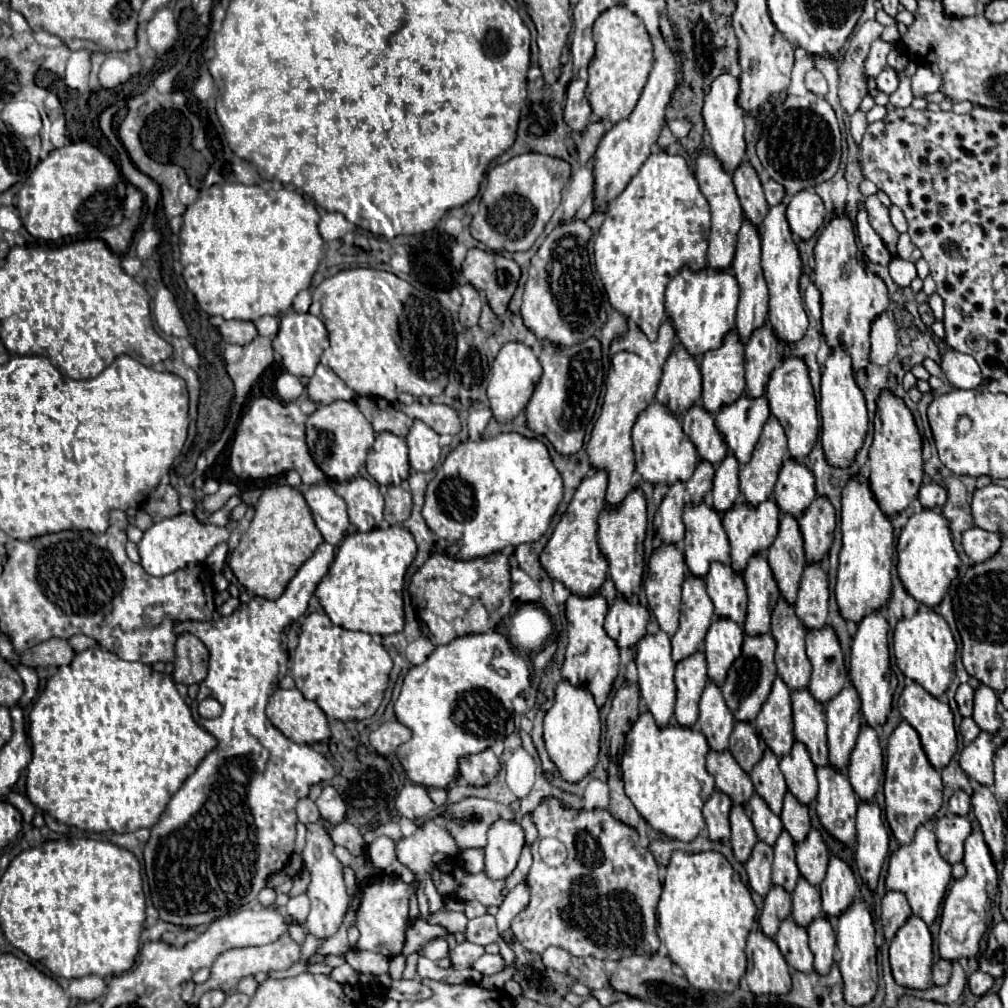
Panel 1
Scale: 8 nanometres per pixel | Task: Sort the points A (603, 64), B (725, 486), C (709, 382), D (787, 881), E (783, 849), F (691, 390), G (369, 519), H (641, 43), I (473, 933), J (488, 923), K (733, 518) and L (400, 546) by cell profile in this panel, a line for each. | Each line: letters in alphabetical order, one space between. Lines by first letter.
A H
B
C
D E
F
G
I J
K
L

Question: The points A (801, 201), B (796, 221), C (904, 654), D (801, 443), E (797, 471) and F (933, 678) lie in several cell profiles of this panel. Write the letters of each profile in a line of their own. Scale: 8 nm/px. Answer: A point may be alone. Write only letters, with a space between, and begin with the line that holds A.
A B
C F
D
E

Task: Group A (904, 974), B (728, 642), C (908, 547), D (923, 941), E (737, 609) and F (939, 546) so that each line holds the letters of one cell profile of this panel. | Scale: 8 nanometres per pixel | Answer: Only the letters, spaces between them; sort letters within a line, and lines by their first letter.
A D
B
C F
E

